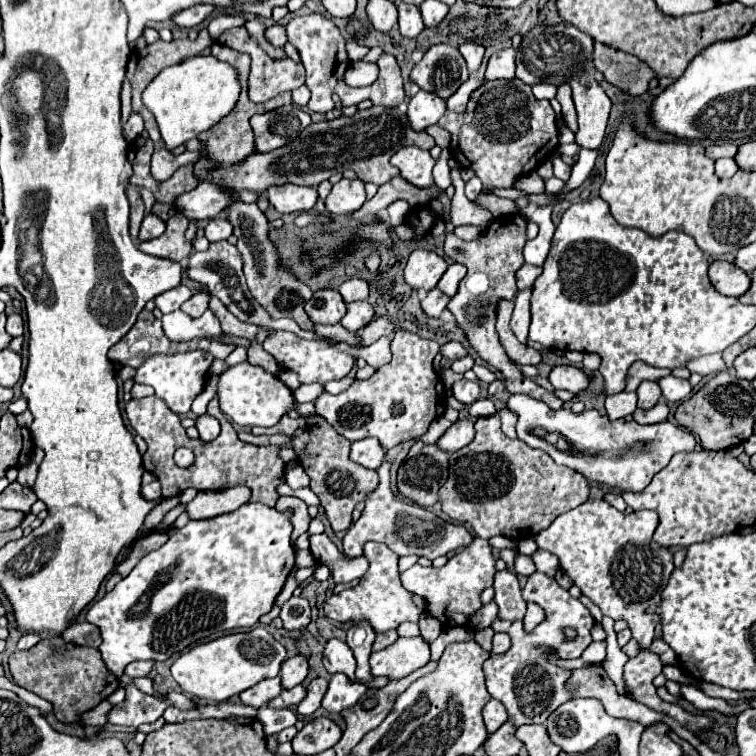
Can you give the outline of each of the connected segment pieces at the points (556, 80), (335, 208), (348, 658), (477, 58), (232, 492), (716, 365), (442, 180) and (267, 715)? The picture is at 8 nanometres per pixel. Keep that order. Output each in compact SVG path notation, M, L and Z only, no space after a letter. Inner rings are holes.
M562 23L538 25L522 37L522 43L516 53L516 77L522 79L524 83L528 85L536 85L536 83L560 85L566 81L570 83L572 99L578 111L578 127L580 127L576 133L576 143L586 149L600 147L612 107L610 97L604 93L604 89L594 77L598 69L592 59L592 45L594 41L586 33L578 31L574 25L562 25Z
M340 179L326 197L326 211L332 215L350 215L366 201L364 183L360 179Z
M336 637L328 639L324 645L324 667L328 669L328 673L344 673L352 681L356 679L354 677L354 669L356 669L354 655L350 647Z
M468 43L468 45L460 45L458 51L462 53L466 65L468 65L468 71L476 71L480 67L480 61L482 61L482 55L484 55L484 47L482 45L476 45L476 43Z
M234 487L224 491L204 491L194 497L194 501L188 503L186 513L190 519L208 519L222 513L230 513L238 509L240 505L250 501L250 489L248 487Z
M720 353L694 359L694 361L690 361L686 367L688 367L690 373L698 373L698 375L702 375L702 377L706 377L706 375L710 375L710 373L720 373L722 369L726 369L724 359L722 359Z
M442 149L440 157L436 159L436 165L434 165L434 185L442 191L446 191L452 181L450 181L450 167L448 167L448 159L450 159L450 151L448 149Z
M270 707L258 709L258 721L264 725L266 735L276 735L286 727L292 727L296 719L298 717L292 709L270 709Z

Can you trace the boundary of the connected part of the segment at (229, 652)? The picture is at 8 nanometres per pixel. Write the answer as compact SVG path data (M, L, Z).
M256 627L246 633L232 633L216 641L194 647L172 663L172 677L182 687L184 693L190 693L198 699L208 701L226 701L248 687L254 687L262 679L276 677L280 665L286 657L284 645L276 641L268 629Z

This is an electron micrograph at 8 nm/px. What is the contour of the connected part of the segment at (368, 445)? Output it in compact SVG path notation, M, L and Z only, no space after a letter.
M374 437L354 441L352 451L350 451L350 459L366 469L378 469L384 461L384 449L380 447L380 443Z

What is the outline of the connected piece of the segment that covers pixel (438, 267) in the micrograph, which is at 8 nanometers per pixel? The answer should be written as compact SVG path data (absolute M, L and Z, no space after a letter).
M416 249L416 251L412 251L412 255L404 267L404 279L416 291L430 291L436 287L436 283L444 275L446 267L448 267L448 263L444 261L444 257L436 255L434 251Z

